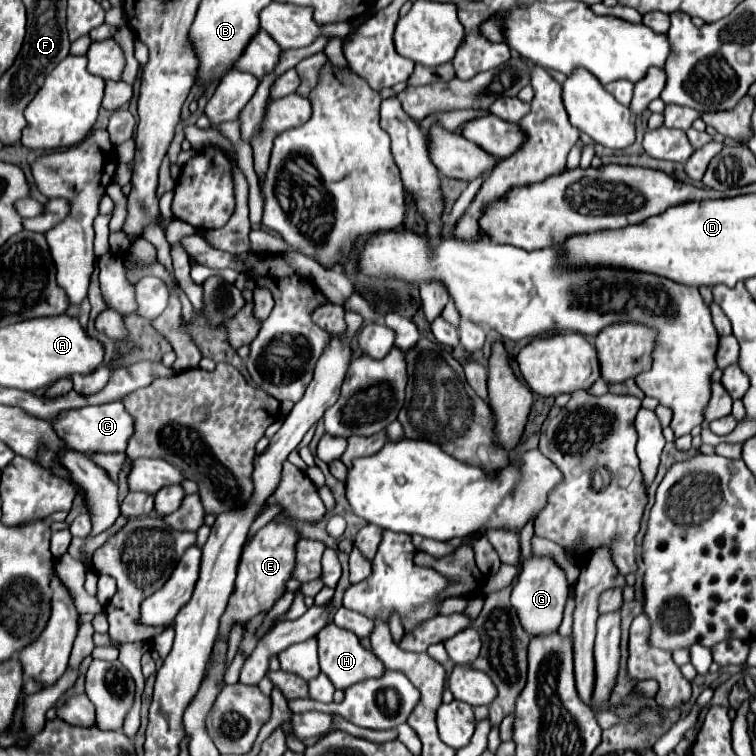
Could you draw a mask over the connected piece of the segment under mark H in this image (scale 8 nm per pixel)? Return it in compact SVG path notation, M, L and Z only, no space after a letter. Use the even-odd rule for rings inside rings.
M333 622L327 624L319 634L317 634L317 642L319 642L319 664L321 664L321 672L327 674L327 678L333 682L335 688L345 690L349 686L353 686L355 682L367 680L367 678L379 678L385 670L385 666L379 662L379 658L375 654L371 654L369 650L365 650L359 642L359 638L345 628L335 626Z

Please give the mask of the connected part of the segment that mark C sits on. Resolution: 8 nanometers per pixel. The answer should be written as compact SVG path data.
M109 402L101 406L85 406L79 410L69 410L53 420L53 428L61 440L65 440L73 450L79 452L103 452L103 454L125 454L129 438L135 432L135 420L127 414L123 402Z

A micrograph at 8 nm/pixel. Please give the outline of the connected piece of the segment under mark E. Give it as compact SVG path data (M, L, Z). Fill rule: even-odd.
M275 518L267 526L263 526L255 534L255 538L245 546L237 568L235 594L231 596L229 606L221 616L219 634L227 636L235 622L245 624L259 612L269 610L275 604L275 600L285 592L285 582L291 578L295 566L295 542L297 542L297 532L291 526L291 522L285 518Z

